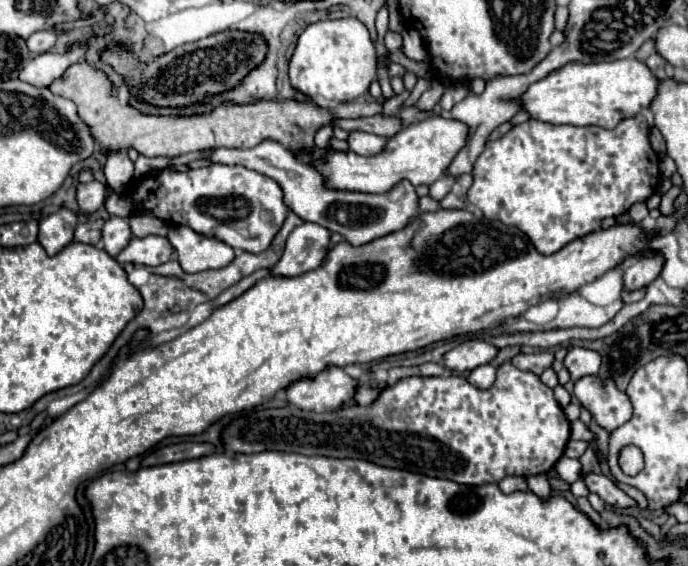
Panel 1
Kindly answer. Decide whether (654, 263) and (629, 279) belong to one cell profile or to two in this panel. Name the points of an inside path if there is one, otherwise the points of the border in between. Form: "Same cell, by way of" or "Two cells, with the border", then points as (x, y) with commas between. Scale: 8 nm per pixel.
Same cell, by way of (633, 270)

